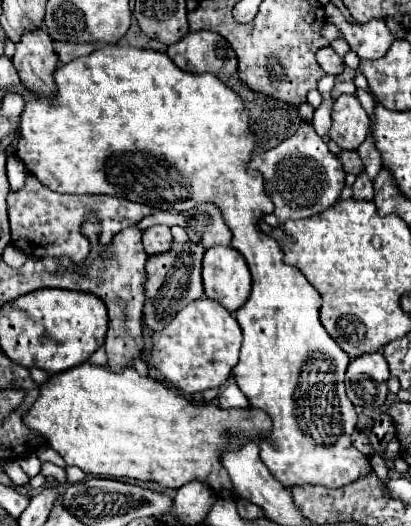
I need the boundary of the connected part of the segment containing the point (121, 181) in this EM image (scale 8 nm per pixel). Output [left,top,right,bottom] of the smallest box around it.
[17,45,373,489]

